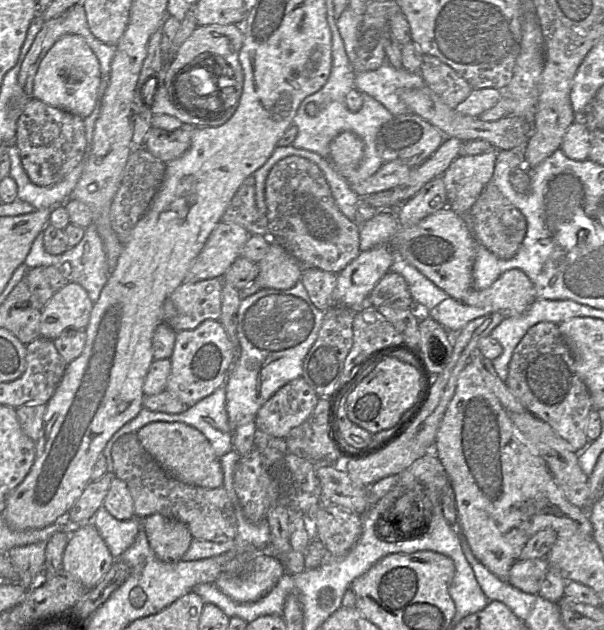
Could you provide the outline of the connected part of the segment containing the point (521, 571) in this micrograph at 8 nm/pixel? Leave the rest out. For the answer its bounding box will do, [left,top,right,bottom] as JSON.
[507,558,549,594]

